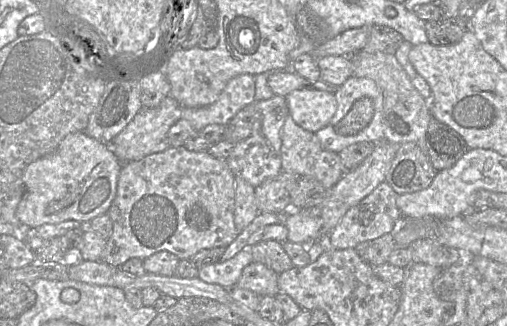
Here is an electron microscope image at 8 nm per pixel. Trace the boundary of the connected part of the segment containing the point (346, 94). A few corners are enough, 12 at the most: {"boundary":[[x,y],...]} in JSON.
{"boundary":[[350,76],[335,88],[337,125],[360,98],[373,101],[380,90],[364,77]]}

